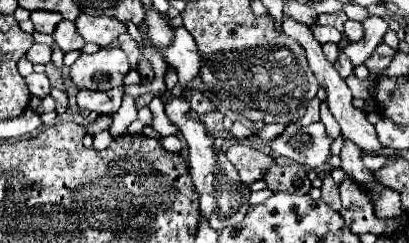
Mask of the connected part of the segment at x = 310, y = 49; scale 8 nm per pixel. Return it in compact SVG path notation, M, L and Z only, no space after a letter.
M284 17L282 21L282 30L285 35L293 37L295 41L299 41L299 43L301 43L301 47L305 49L311 71L315 73L315 77L317 77L317 81L319 81L319 85L327 91L327 105L329 105L329 109L331 109L333 117L337 119L337 123L341 125L341 133L343 133L343 137L345 137L345 139L349 139L349 141L353 141L353 143L355 143L361 151L379 155L385 147L379 143L379 139L377 139L377 135L375 135L375 127L367 121L367 117L365 117L365 113L363 113L361 109L355 109L355 107L353 107L353 97L351 97L351 91L349 91L347 83L341 79L341 75L335 71L335 67L333 67L333 65L325 59L325 55L323 55L323 51L321 51L321 43L313 37L311 27L309 27L309 25L305 25L305 23L299 23L299 21L292 18Z

